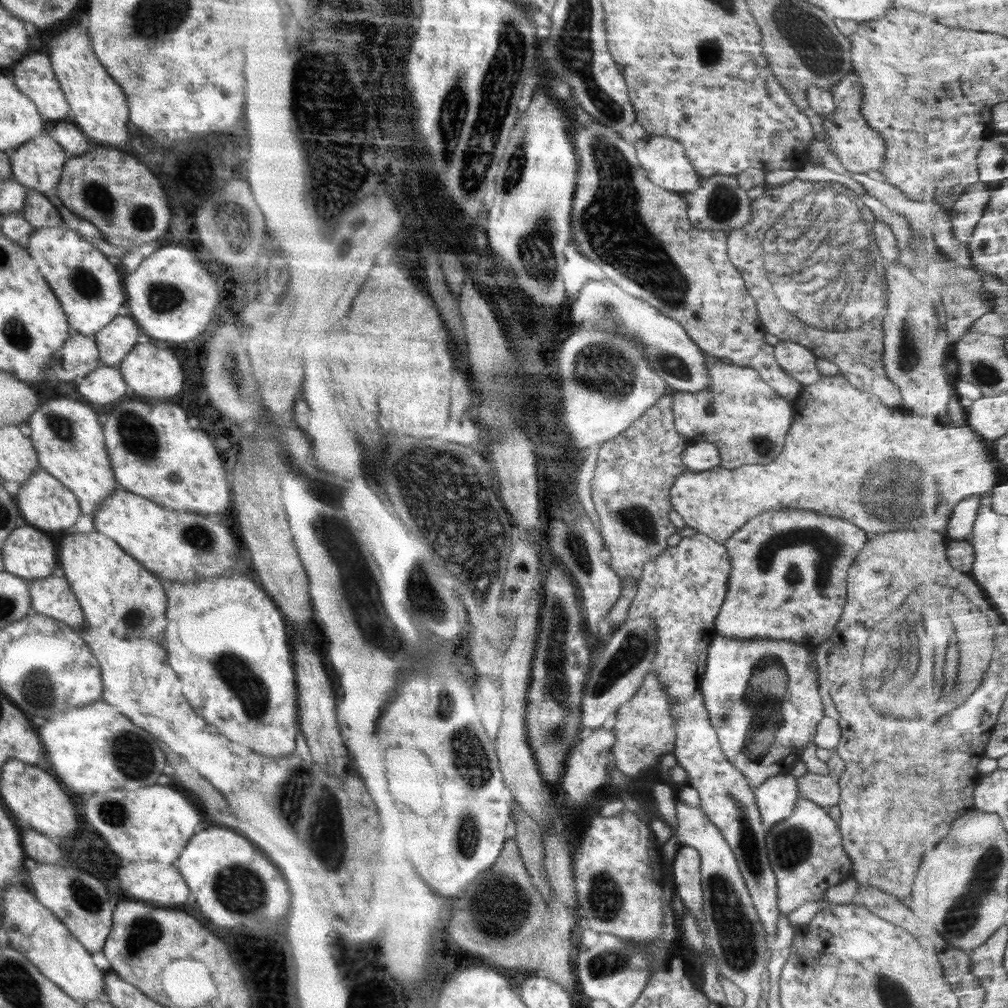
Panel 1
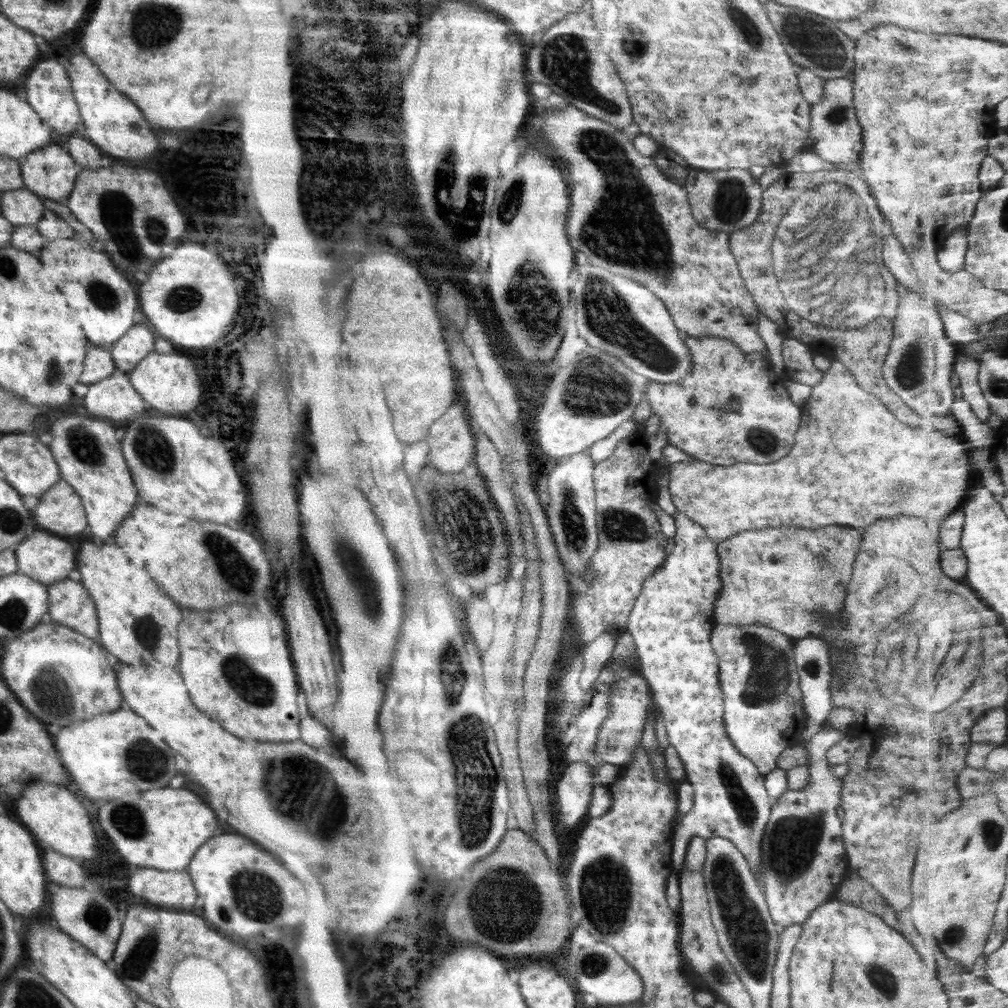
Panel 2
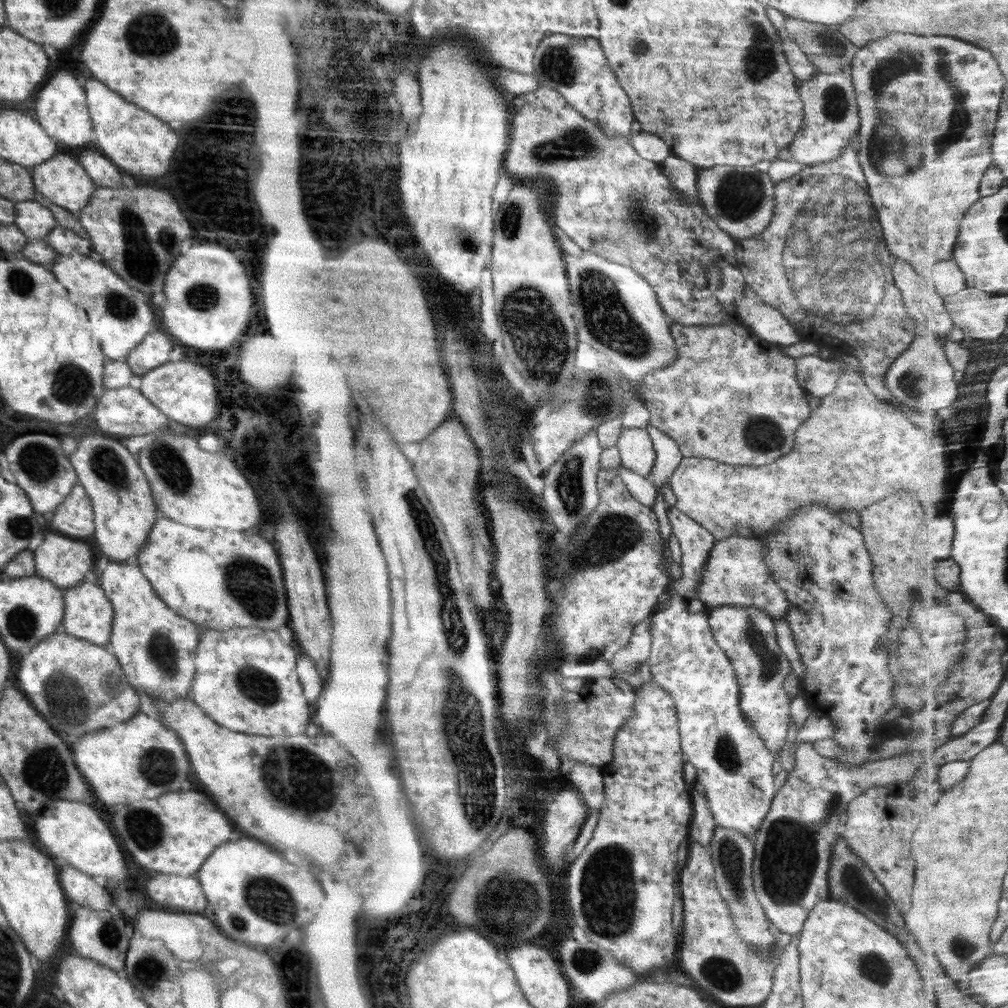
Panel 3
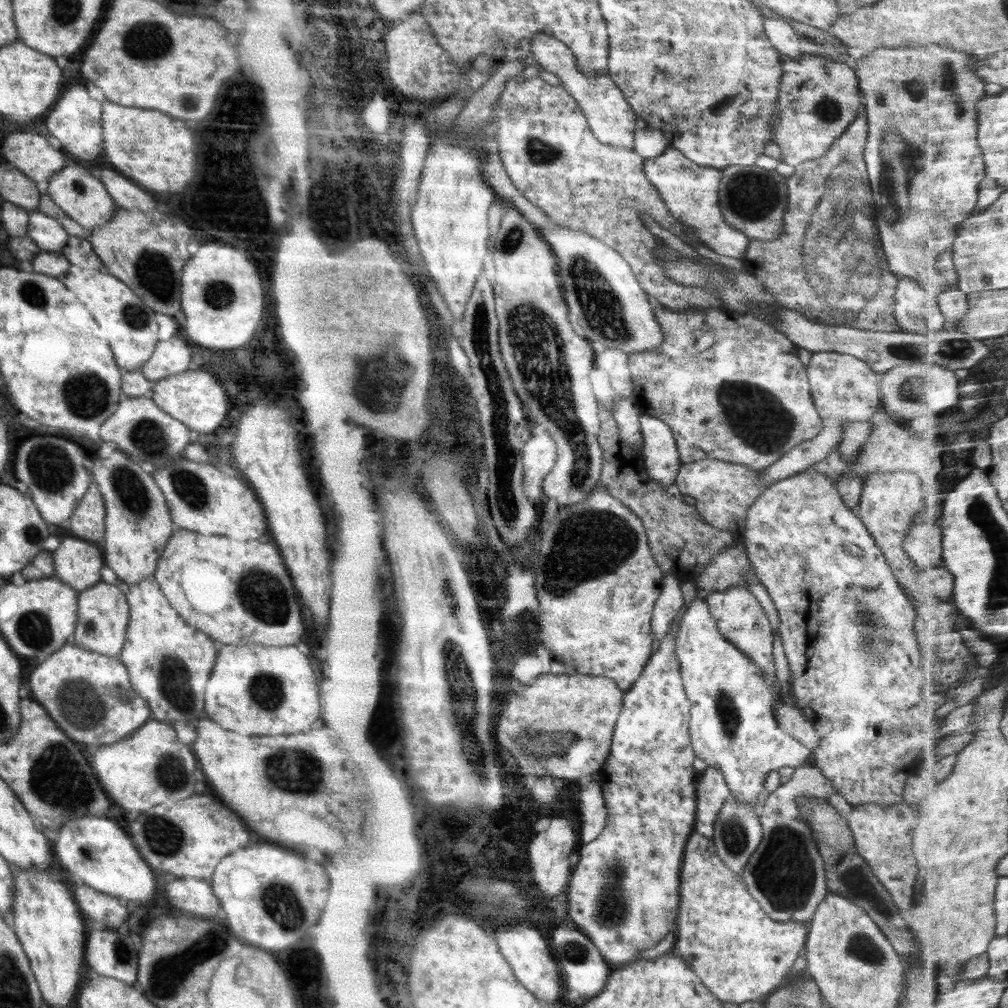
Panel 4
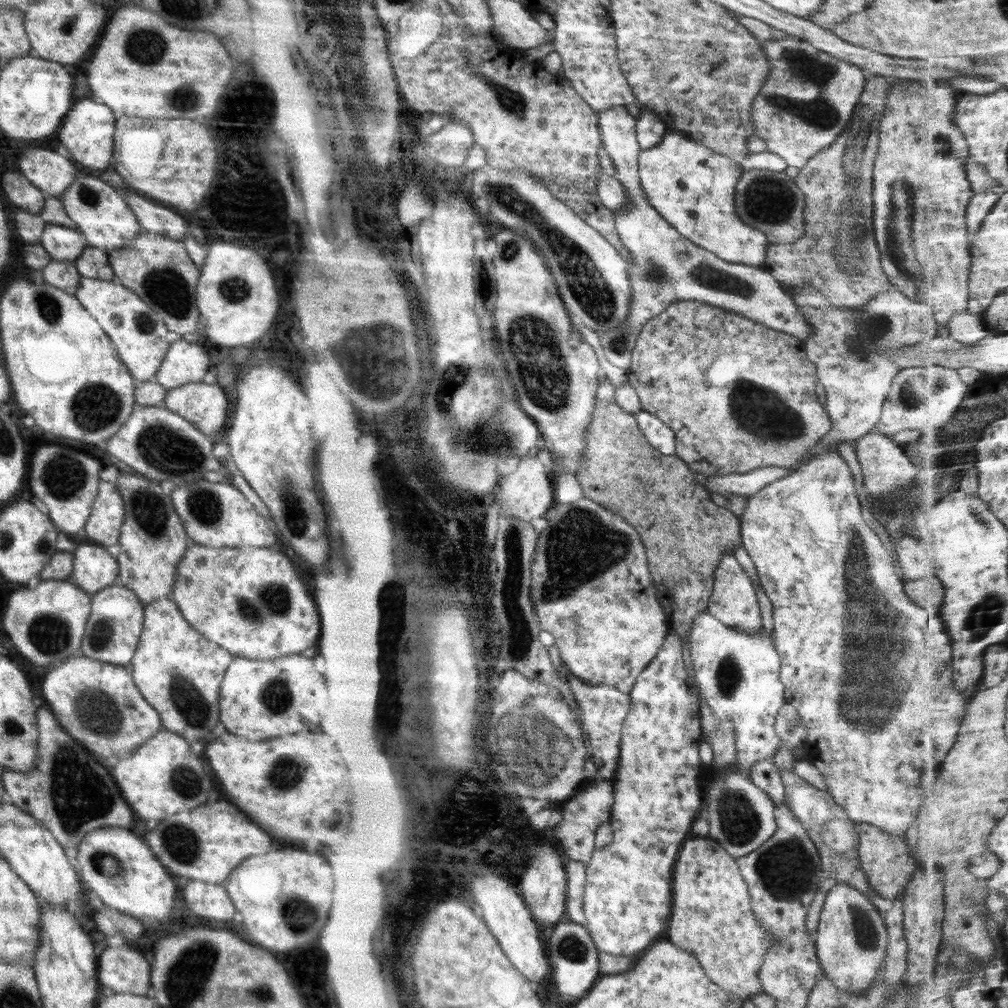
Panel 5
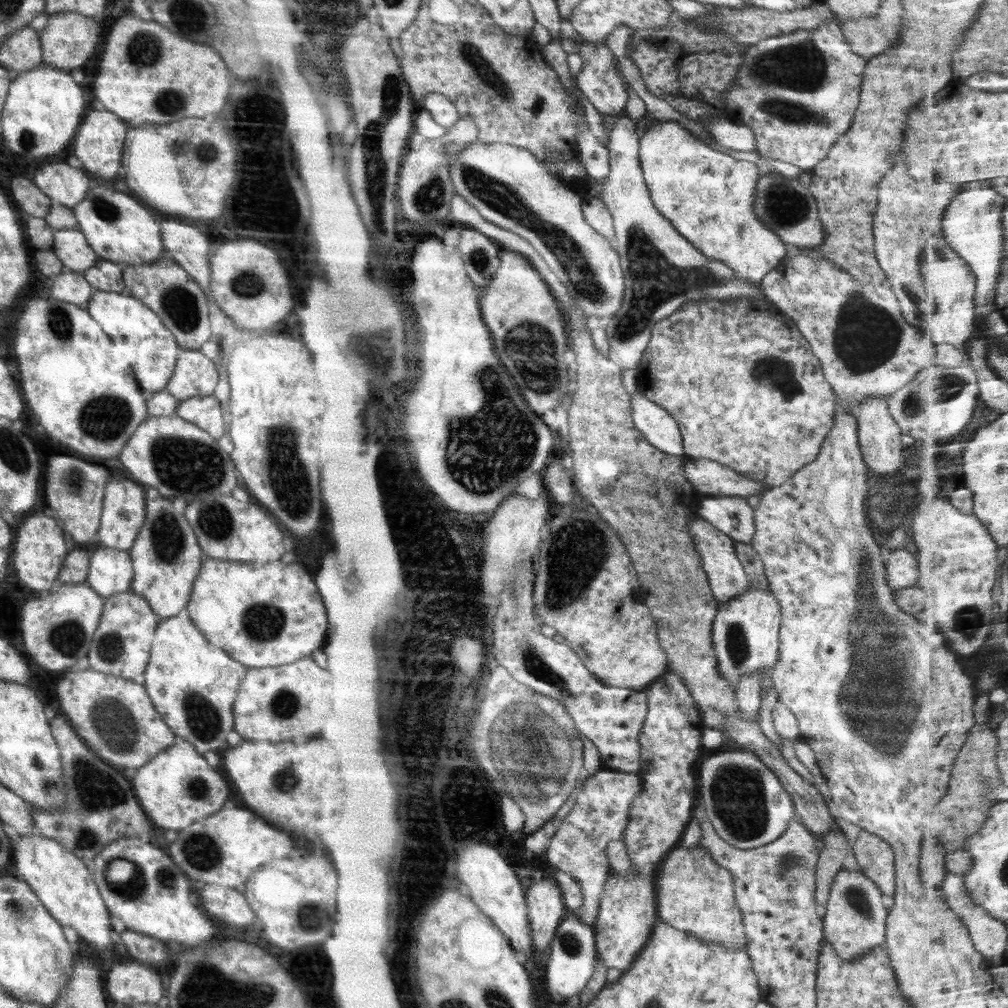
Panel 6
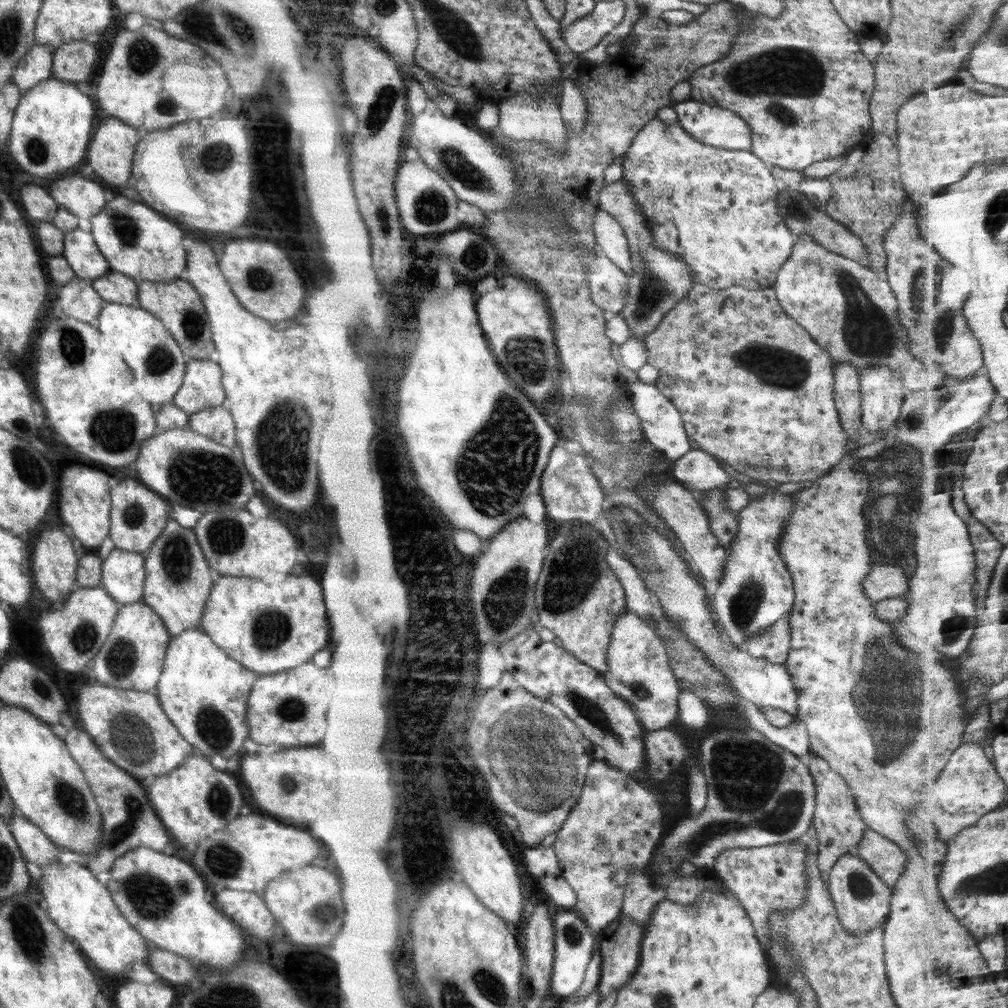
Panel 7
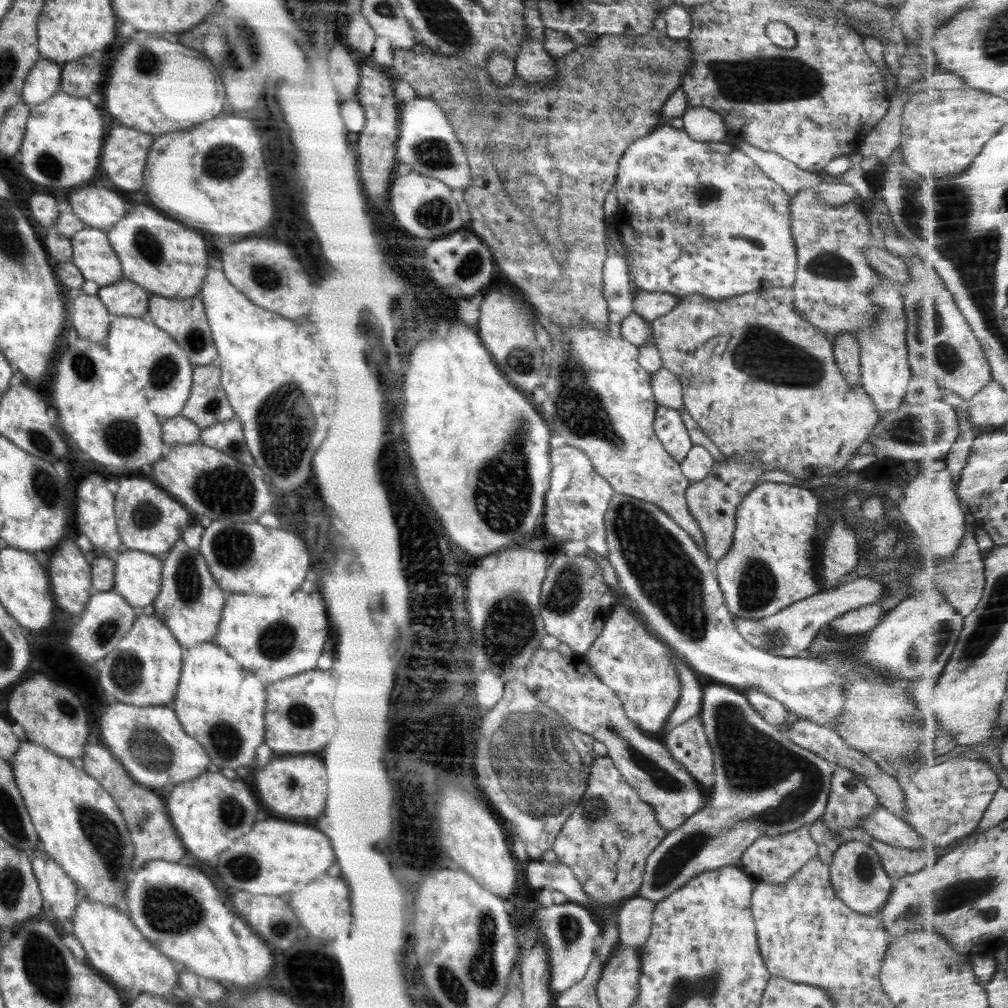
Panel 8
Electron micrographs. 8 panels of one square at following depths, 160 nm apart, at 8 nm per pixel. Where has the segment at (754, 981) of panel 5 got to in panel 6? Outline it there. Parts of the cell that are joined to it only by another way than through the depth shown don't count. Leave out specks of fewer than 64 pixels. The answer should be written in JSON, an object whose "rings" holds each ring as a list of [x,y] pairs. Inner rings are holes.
{"rings":[[[701,844],[694,849],[678,845],[665,854],[655,874],[655,897],[660,920],[692,933],[702,944],[745,949],[742,913],[734,896],[733,878]]]}

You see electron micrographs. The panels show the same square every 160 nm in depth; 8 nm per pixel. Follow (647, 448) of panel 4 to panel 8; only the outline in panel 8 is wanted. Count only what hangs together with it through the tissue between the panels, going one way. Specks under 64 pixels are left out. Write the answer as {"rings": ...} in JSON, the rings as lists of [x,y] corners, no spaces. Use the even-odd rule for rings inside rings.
{"rings":[[[657,404],[653,427],[658,440],[672,459],[679,463],[684,461],[693,444],[680,413]]]}

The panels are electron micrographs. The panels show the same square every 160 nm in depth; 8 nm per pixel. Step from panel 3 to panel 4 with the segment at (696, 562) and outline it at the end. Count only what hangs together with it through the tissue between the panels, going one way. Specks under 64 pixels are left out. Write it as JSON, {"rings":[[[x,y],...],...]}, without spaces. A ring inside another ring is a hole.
{"rings":[[[697,596],[687,609],[683,609],[680,618],[674,652],[678,658],[680,679],[683,680],[682,688],[691,702],[688,732],[695,756],[702,757],[708,767],[716,767],[723,772],[734,802],[754,809],[760,804],[760,794],[764,794],[766,775],[785,766],[802,766],[811,755],[811,748],[784,733],[779,727],[773,711],[772,688],[768,688],[764,682],[758,666],[742,656],[743,652],[722,636],[705,599]]]}

